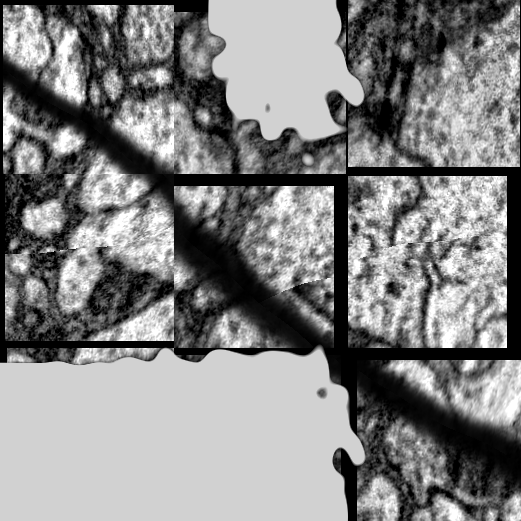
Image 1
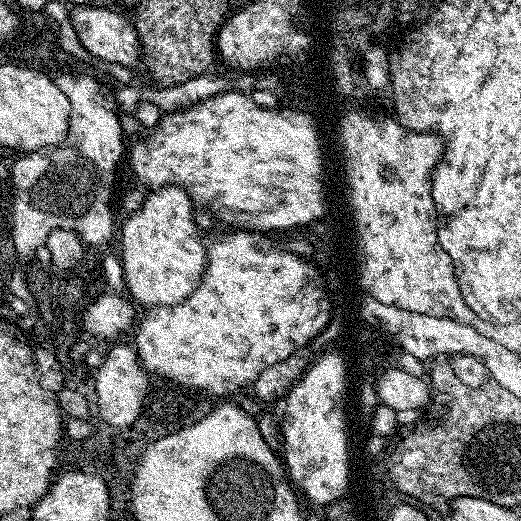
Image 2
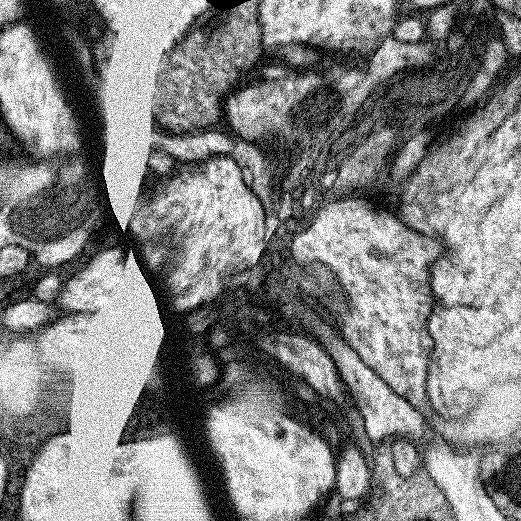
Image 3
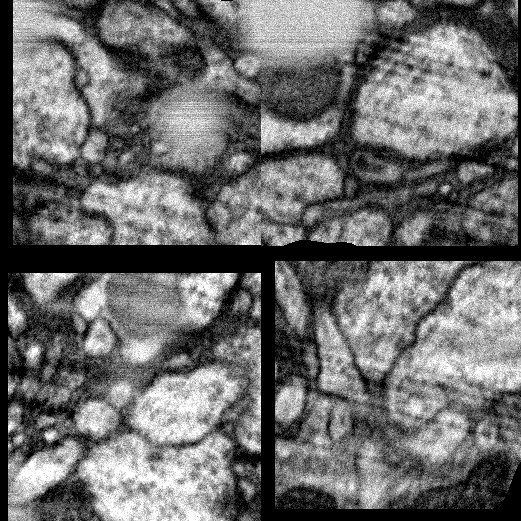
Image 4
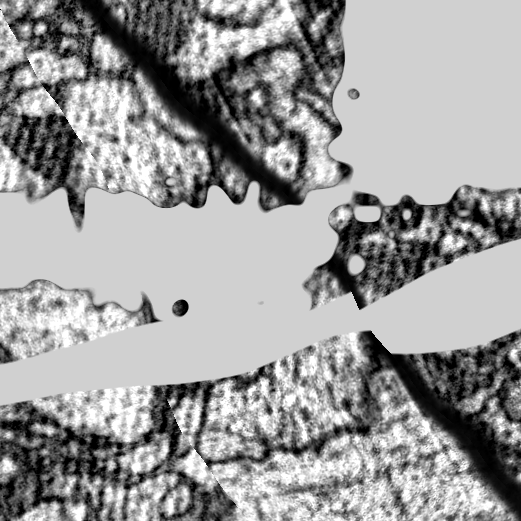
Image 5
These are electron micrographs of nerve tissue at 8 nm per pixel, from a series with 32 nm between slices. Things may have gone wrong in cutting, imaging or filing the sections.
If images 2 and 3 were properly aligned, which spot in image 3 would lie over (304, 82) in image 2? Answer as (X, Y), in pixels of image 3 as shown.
(273, 176)

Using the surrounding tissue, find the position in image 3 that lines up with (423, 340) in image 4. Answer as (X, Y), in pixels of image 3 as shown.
(440, 339)

